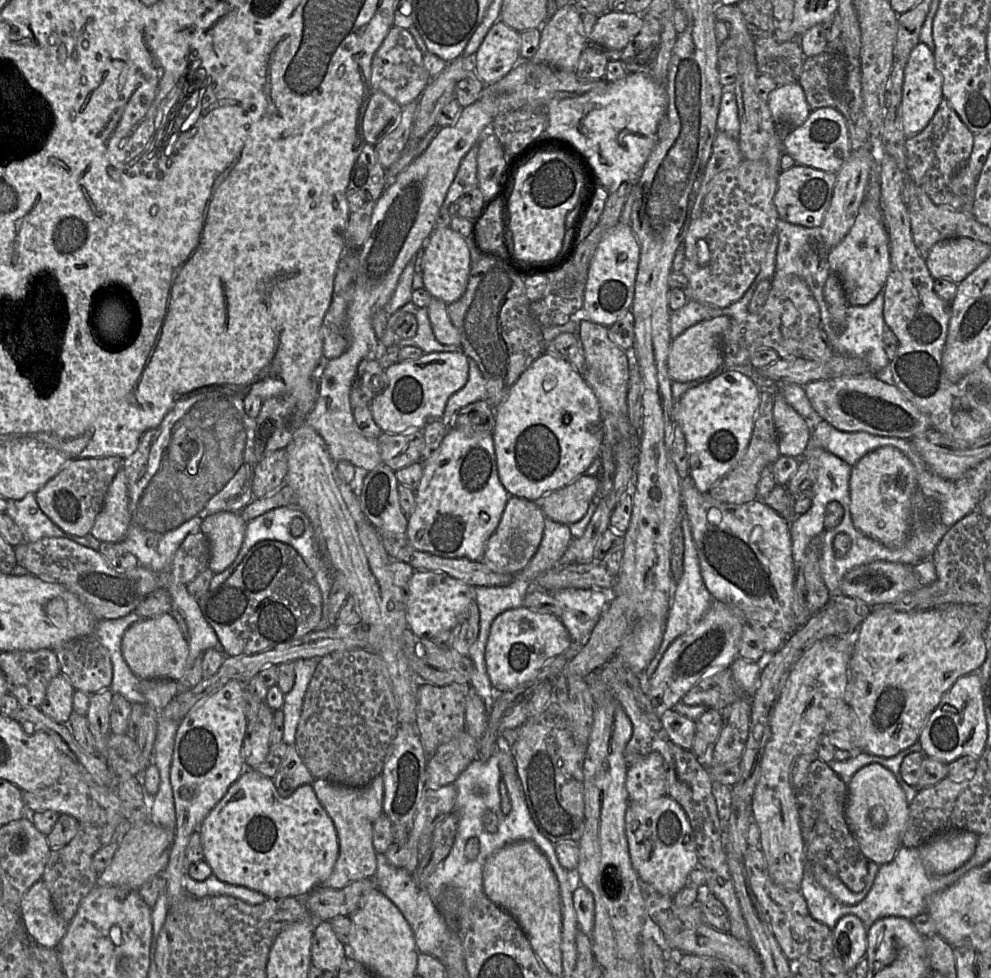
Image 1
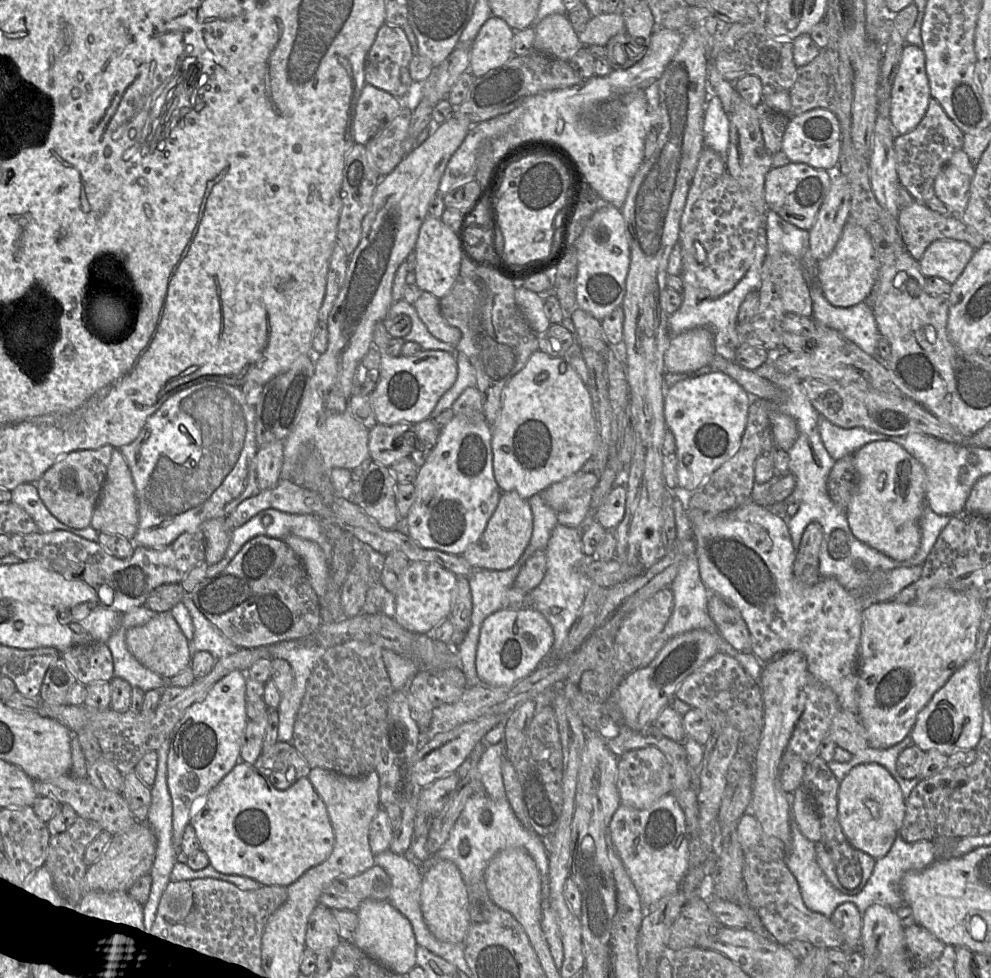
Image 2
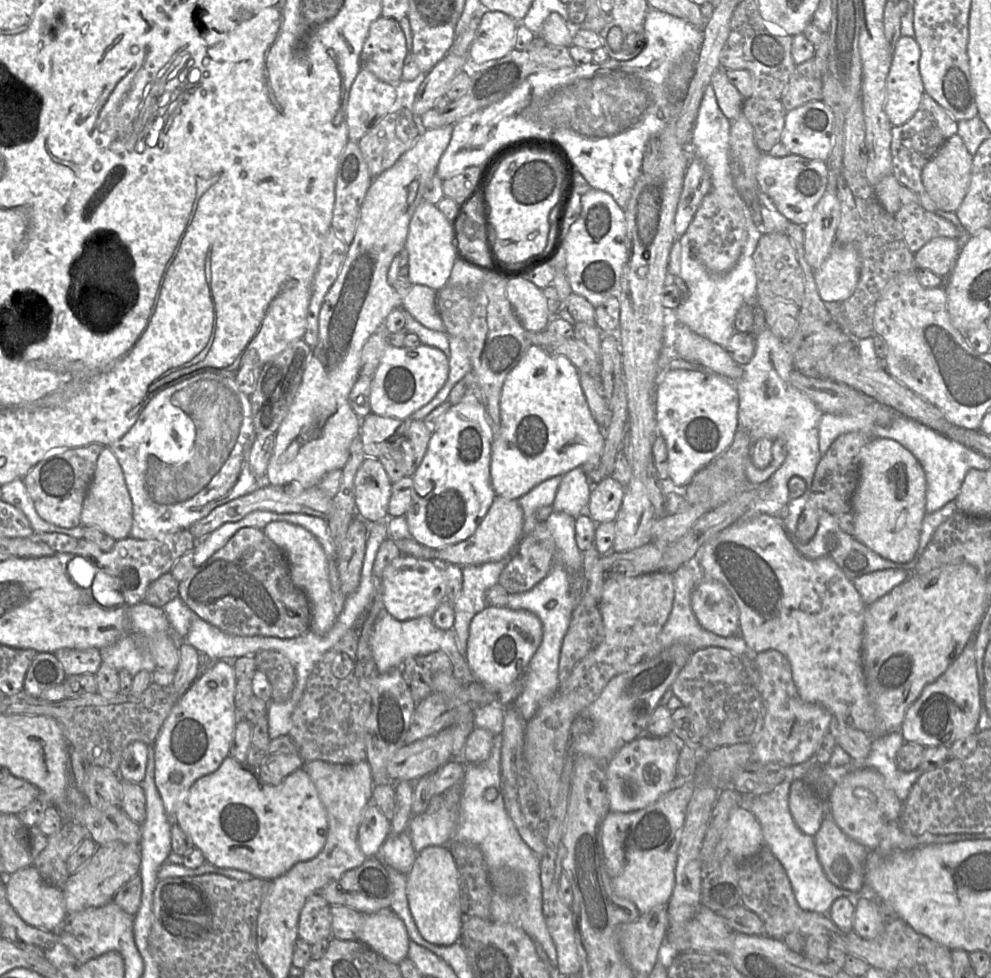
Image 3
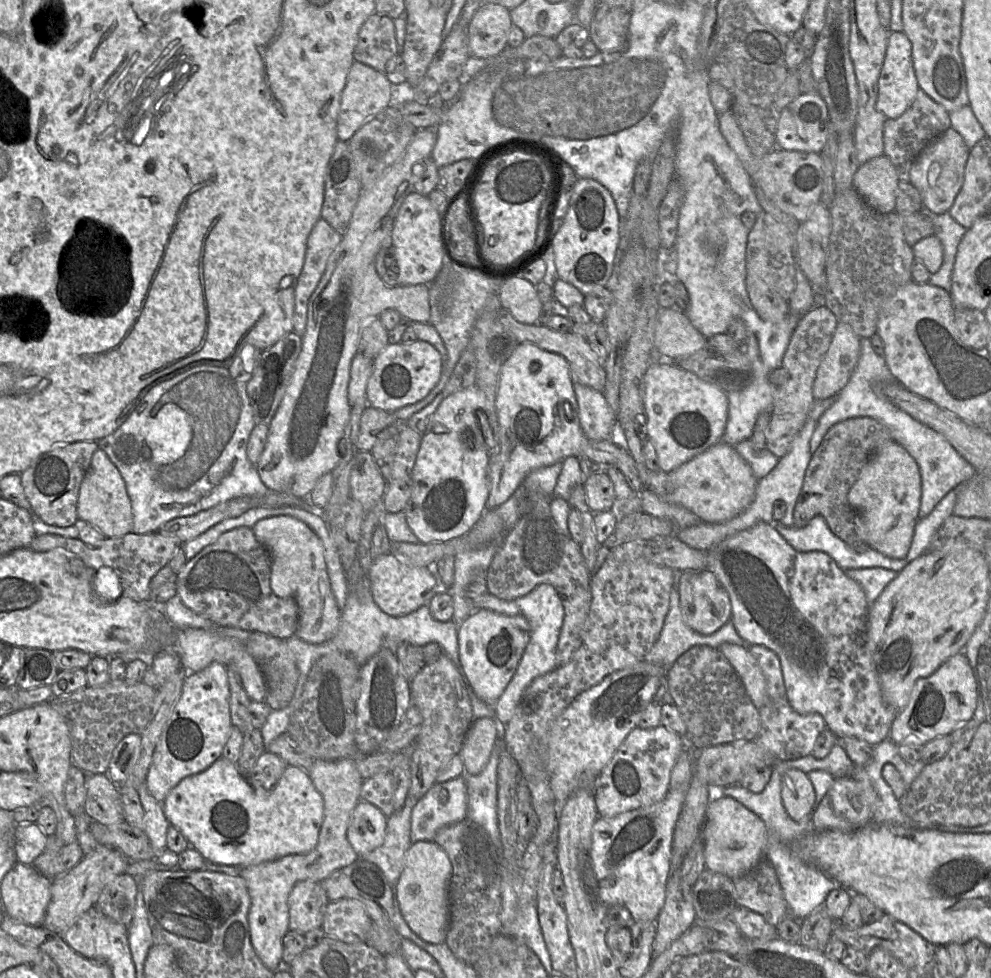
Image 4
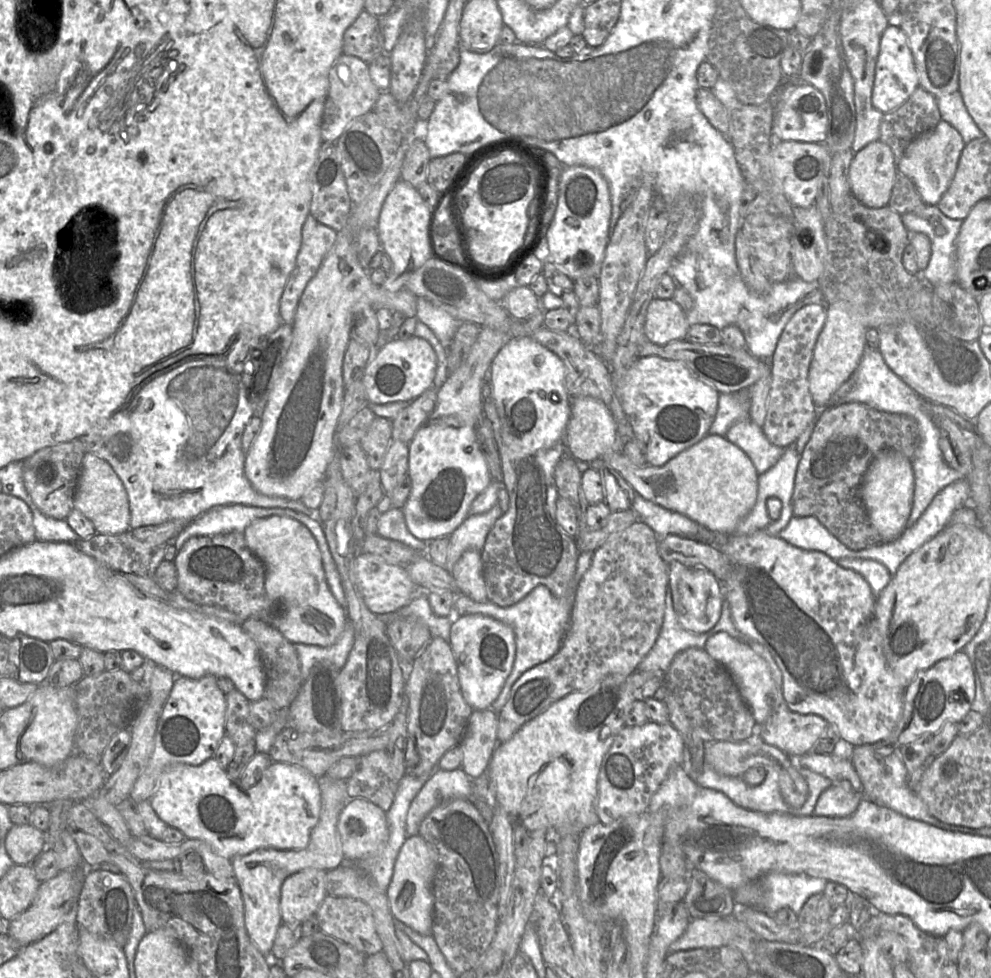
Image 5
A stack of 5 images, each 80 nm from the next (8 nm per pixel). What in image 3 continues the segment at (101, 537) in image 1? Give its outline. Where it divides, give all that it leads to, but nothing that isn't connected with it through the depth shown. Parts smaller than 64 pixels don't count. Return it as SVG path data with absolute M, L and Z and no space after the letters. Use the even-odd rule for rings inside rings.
M104 447L96 465L93 480L87 490L82 512L82 526L95 526L115 540L130 536L133 524L133 504L123 470L110 448Z

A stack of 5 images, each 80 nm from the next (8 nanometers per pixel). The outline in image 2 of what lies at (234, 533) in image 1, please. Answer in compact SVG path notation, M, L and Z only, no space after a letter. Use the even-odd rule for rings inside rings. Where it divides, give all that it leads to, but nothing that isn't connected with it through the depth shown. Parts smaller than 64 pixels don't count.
M214 518L204 522L200 528L205 541L205 561L208 566L220 562L231 541L231 530L225 518Z

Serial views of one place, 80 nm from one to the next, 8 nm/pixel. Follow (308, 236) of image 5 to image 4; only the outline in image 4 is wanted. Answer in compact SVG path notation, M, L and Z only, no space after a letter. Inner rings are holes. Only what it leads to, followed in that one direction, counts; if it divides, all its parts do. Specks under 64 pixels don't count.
M320 218L311 230L303 267L295 287L293 331L302 337L307 323L308 303L326 268L327 260L341 241L341 235Z

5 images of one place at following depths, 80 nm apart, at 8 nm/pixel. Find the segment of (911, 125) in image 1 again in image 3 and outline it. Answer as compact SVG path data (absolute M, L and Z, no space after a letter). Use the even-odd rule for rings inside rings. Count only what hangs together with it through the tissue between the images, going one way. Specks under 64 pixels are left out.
M901 36L892 52L892 60L886 79L886 100L884 111L892 126L901 126L917 112L924 86L919 72L920 48L913 37Z

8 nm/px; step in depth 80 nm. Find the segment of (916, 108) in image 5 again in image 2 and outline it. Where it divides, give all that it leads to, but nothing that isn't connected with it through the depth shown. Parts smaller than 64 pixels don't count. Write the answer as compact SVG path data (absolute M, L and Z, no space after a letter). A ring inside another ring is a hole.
M932 98L923 119L916 128L909 133L894 137L899 182L910 192L914 201L940 214L951 215L951 211L935 194L934 181L953 154L962 149L963 141L964 133L949 118L942 106Z

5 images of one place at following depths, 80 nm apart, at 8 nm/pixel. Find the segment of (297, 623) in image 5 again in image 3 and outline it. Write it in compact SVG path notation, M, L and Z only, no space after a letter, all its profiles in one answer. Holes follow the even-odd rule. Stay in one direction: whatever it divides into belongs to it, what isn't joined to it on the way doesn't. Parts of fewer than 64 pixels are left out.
M272 521L263 528L263 532L284 551L288 560L289 573L293 584L302 590L309 600L309 631L317 635L326 634L335 624L337 616L334 612L330 590L328 564L320 543L305 528L285 521Z

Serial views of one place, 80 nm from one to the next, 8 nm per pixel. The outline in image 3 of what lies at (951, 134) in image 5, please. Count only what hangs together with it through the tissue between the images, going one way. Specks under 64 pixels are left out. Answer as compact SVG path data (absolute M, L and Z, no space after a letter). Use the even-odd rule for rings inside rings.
M957 133L951 136L924 166L922 183L941 212L956 212L963 202L969 188L972 170L972 155L966 149L963 140Z

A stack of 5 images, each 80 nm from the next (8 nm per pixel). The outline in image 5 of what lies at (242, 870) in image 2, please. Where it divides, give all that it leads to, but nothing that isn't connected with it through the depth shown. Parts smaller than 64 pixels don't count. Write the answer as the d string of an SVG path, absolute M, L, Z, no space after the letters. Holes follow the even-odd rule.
M212 757L197 766L182 763L172 765L161 776L158 789L149 799L149 802L156 814L167 825L179 829L186 836L186 838L200 839L205 841L215 853L231 860L235 856L246 855L255 850L263 848L274 848L279 850L300 850L306 848L309 844L312 830L316 826L320 817L321 792L318 784L318 777L314 776L298 765L279 761L273 761L271 765L264 771L261 779L254 786L244 789L231 781L226 774L226 770L220 766L214 757Z

